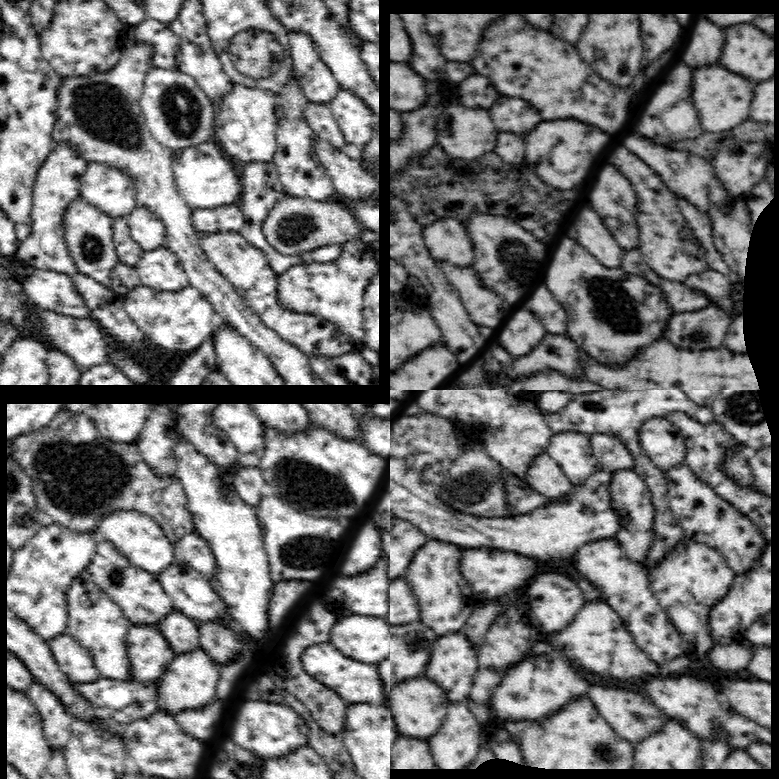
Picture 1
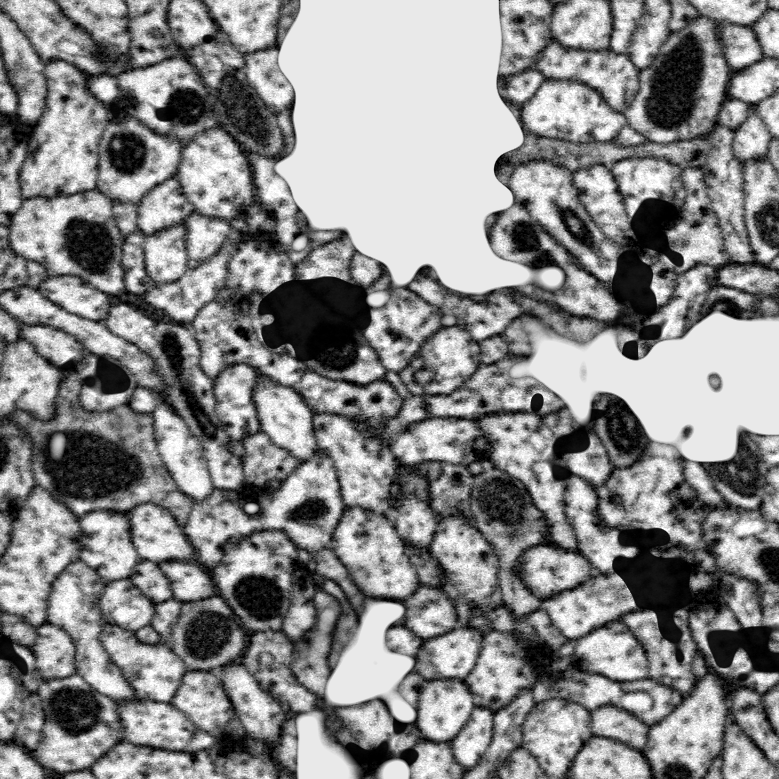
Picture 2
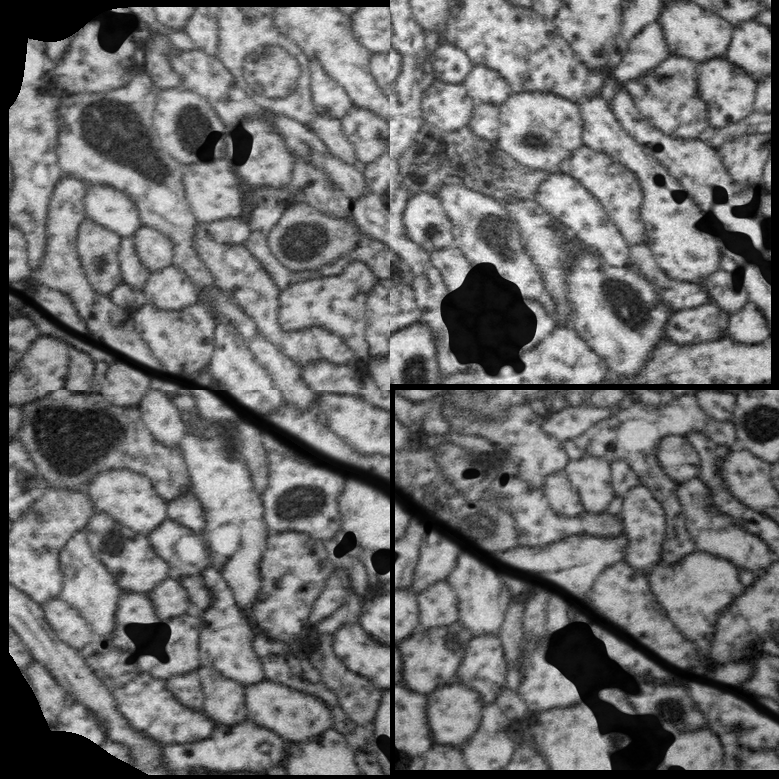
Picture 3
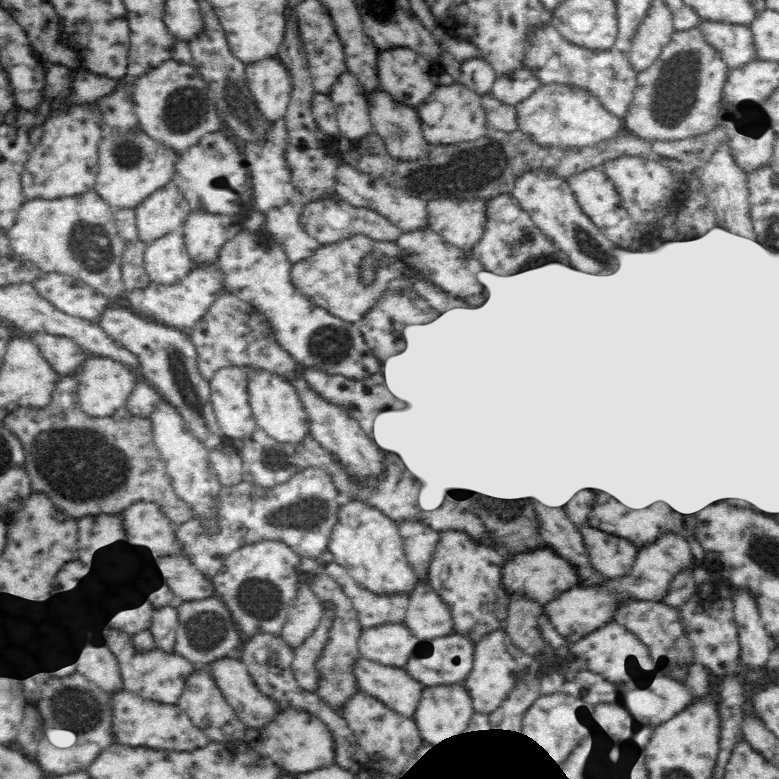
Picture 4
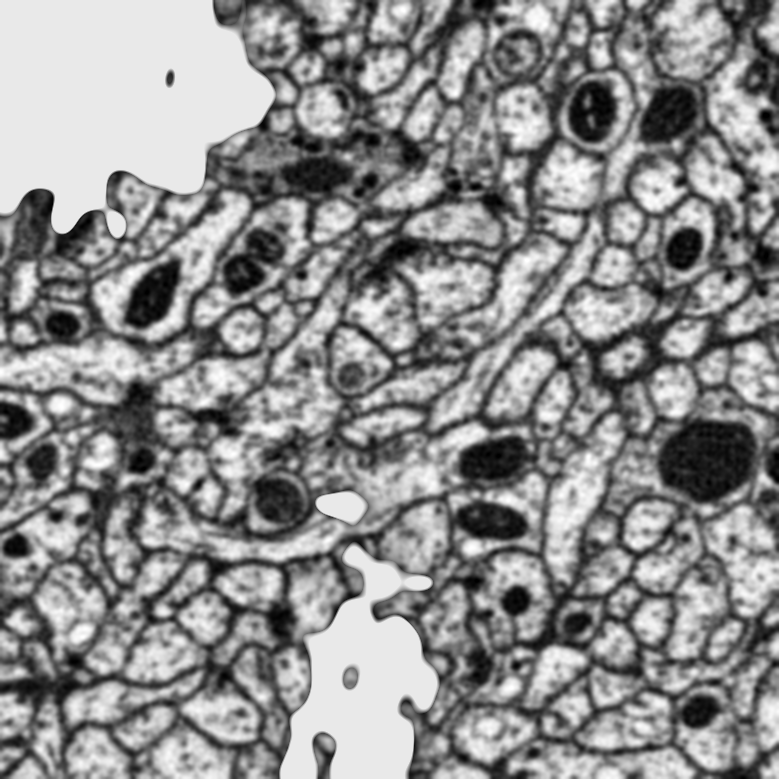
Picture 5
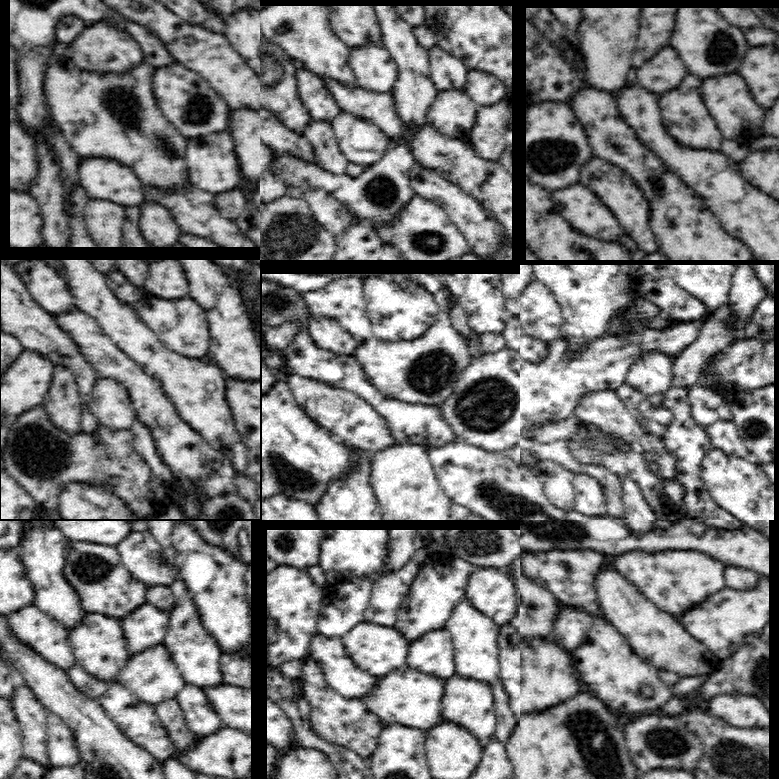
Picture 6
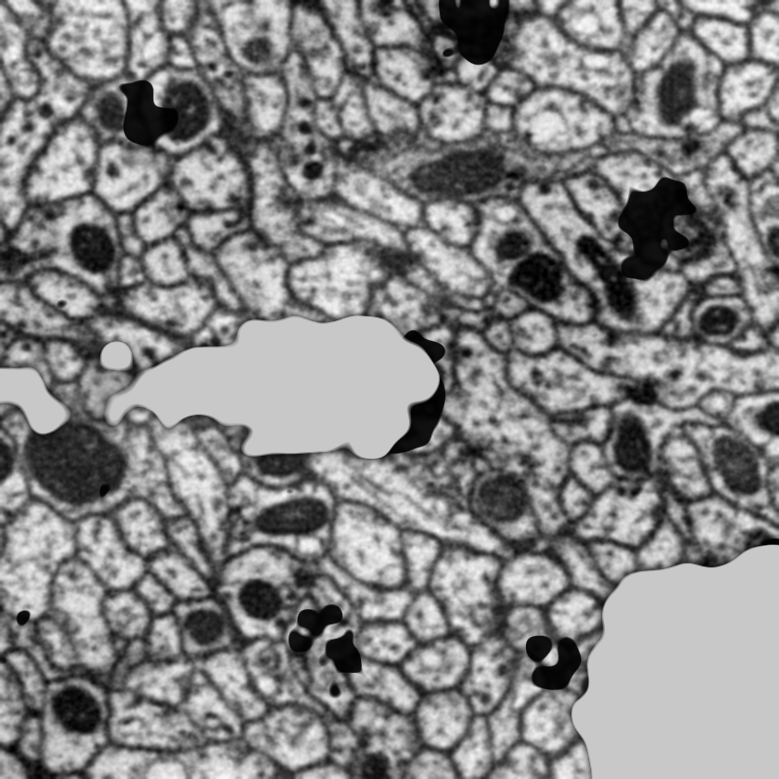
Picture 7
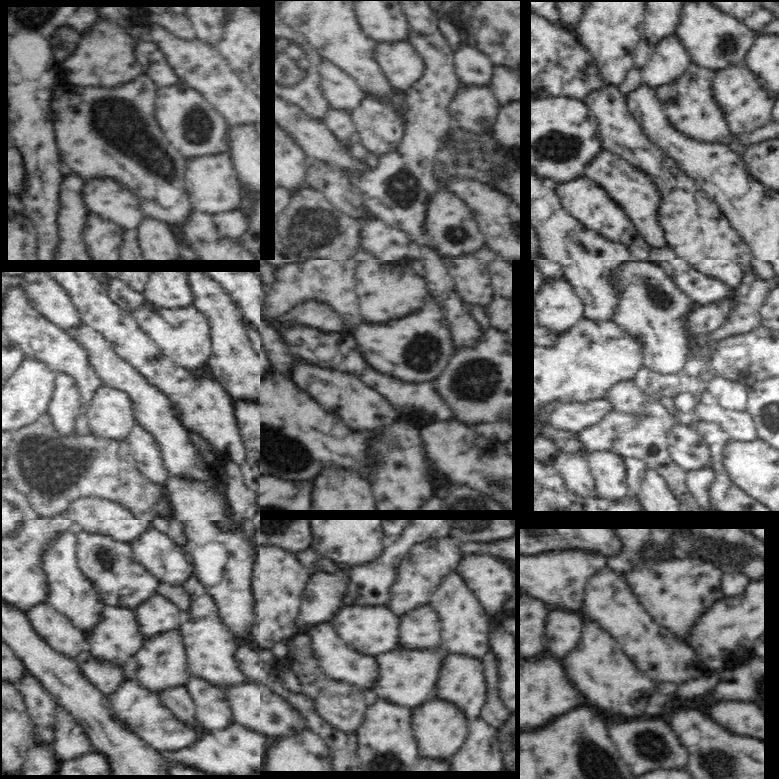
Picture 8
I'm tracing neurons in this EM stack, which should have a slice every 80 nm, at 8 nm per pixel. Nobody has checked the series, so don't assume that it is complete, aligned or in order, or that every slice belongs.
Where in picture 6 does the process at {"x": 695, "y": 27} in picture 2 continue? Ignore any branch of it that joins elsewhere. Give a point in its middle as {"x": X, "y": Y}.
{"x": 684, "y": 114}

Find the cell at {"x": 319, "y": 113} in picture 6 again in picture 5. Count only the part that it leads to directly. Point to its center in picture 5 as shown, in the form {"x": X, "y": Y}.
{"x": 465, "y": 48}

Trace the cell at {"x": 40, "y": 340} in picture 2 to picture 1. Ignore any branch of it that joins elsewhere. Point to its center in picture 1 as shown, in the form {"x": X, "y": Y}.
{"x": 63, "y": 373}

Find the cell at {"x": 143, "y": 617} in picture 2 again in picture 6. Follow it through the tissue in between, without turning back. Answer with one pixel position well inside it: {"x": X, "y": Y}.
{"x": 99, "y": 648}

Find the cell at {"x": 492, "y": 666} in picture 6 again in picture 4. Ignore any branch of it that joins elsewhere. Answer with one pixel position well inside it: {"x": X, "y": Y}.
{"x": 467, "y": 575}

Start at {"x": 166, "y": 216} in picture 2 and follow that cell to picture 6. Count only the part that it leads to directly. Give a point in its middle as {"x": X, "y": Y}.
{"x": 157, "y": 224}

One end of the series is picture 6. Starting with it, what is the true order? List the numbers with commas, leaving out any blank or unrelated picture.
6, 8, 3, 1, 5, 7, 4, 2

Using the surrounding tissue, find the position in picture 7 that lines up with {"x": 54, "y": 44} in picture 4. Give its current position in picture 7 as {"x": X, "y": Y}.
{"x": 54, "y": 44}

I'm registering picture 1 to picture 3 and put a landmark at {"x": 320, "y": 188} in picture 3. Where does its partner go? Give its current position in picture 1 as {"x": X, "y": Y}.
{"x": 310, "y": 175}

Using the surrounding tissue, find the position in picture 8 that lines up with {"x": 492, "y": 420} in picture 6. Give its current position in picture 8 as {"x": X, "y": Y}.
{"x": 482, "y": 396}

